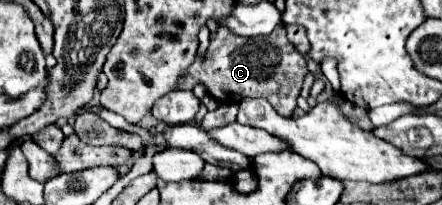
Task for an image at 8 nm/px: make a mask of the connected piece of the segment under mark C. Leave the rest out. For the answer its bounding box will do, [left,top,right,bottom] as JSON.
[178,26,306,116]

